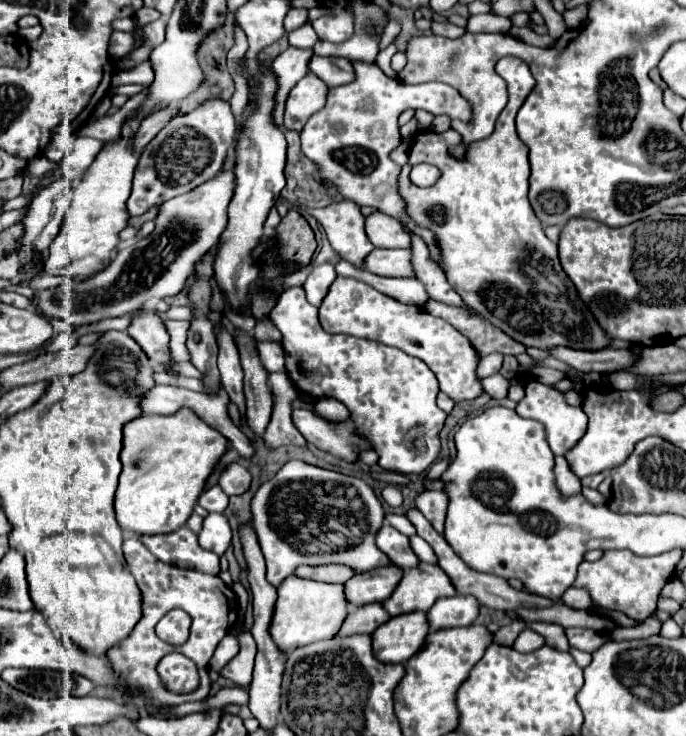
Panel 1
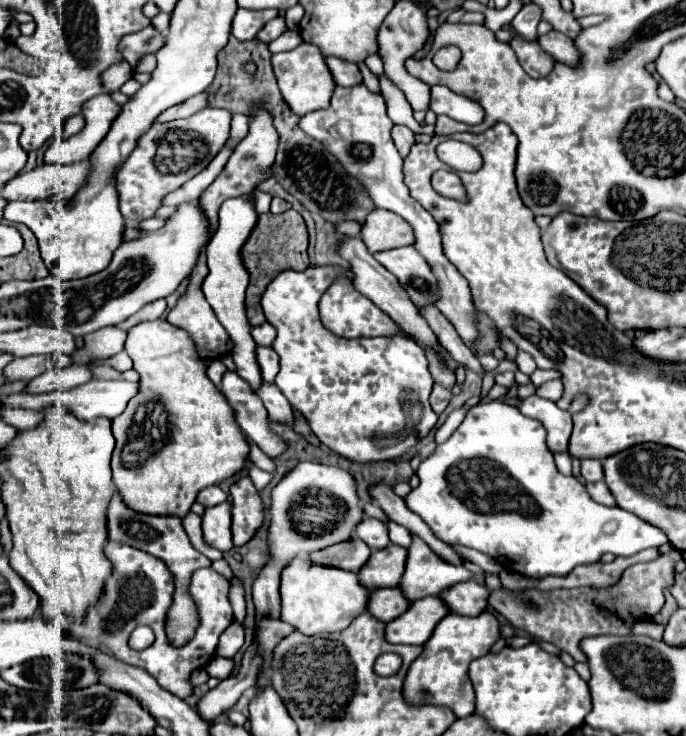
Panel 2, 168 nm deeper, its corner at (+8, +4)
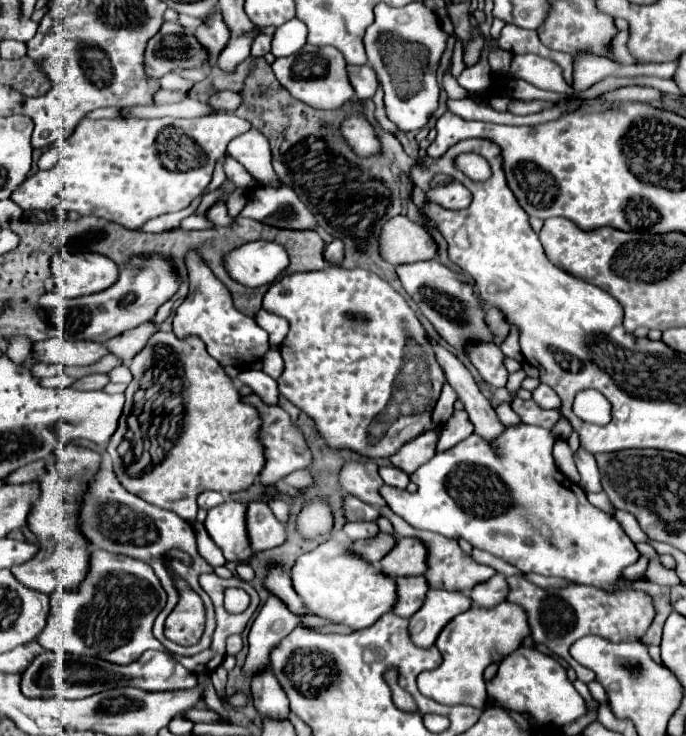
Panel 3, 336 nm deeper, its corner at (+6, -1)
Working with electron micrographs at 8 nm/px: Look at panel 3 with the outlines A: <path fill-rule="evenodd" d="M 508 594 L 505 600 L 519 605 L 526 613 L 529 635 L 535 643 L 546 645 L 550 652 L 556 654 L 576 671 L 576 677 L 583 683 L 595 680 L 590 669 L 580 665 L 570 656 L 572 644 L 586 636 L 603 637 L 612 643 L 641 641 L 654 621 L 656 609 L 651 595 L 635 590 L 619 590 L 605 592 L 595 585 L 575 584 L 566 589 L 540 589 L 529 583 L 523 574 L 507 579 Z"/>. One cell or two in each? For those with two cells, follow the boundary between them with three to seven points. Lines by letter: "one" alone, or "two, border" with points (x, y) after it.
A: one

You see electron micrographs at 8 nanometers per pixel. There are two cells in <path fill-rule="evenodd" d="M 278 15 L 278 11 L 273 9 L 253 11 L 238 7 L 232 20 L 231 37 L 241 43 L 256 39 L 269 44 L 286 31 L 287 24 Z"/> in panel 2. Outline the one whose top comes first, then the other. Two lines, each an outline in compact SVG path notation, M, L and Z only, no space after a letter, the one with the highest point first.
M238 7L232 20L231 37L236 38L241 43L255 40L257 32L278 15L278 11L273 9L253 11Z
M277 16L273 20L268 21L264 28L257 32L255 39L259 40L260 43L269 44L279 38L281 34L286 31L287 24L285 24L282 16Z

